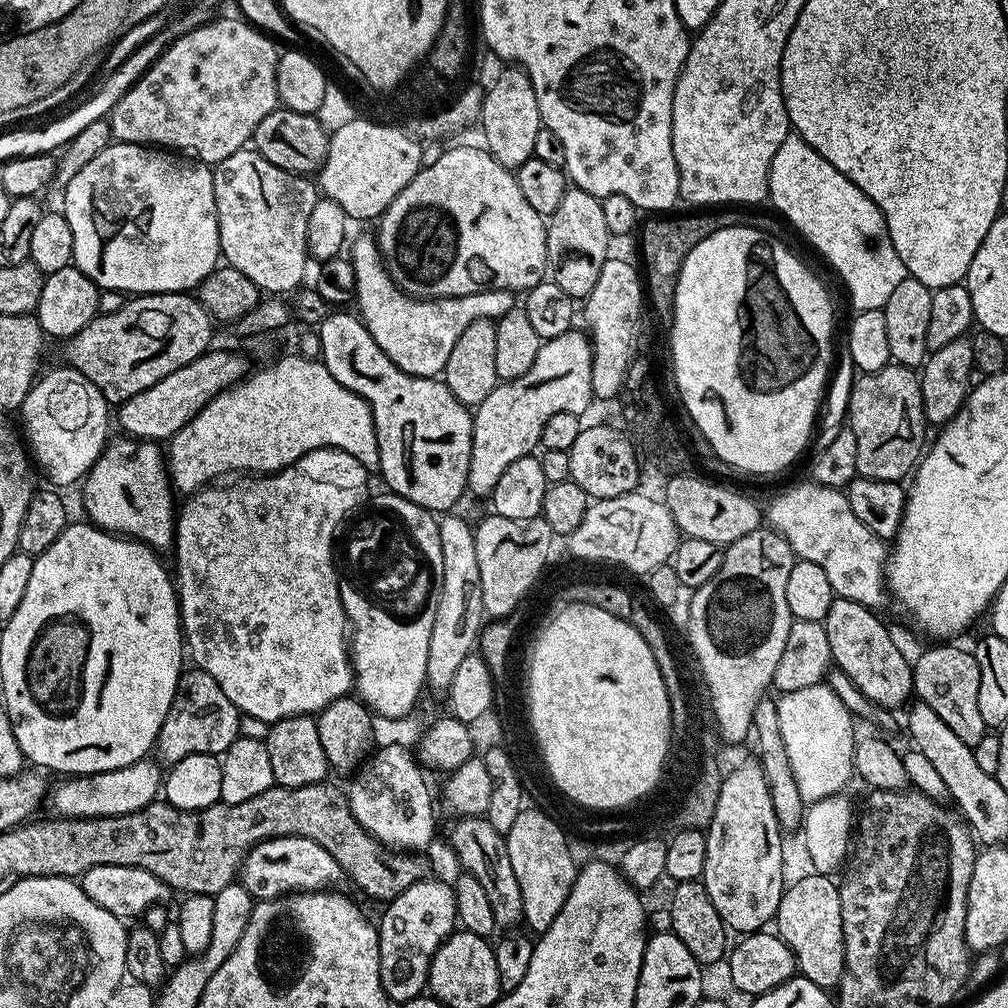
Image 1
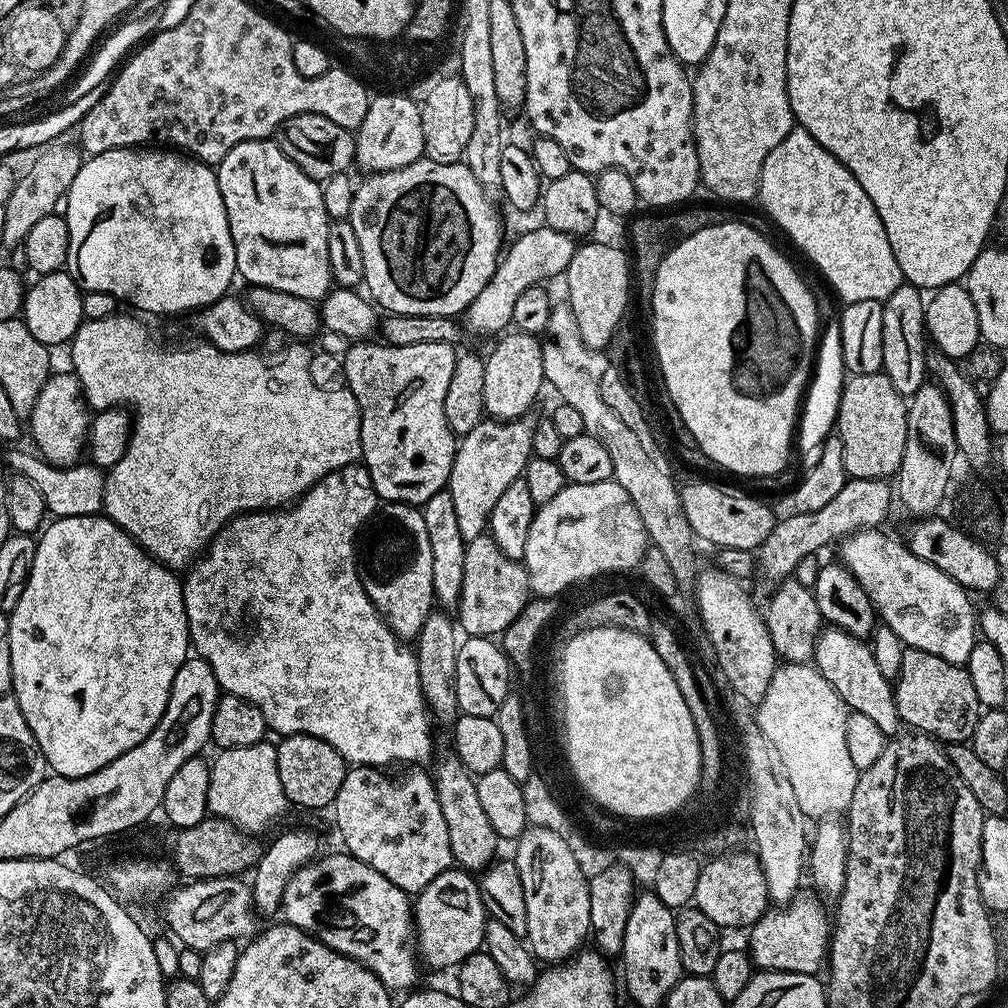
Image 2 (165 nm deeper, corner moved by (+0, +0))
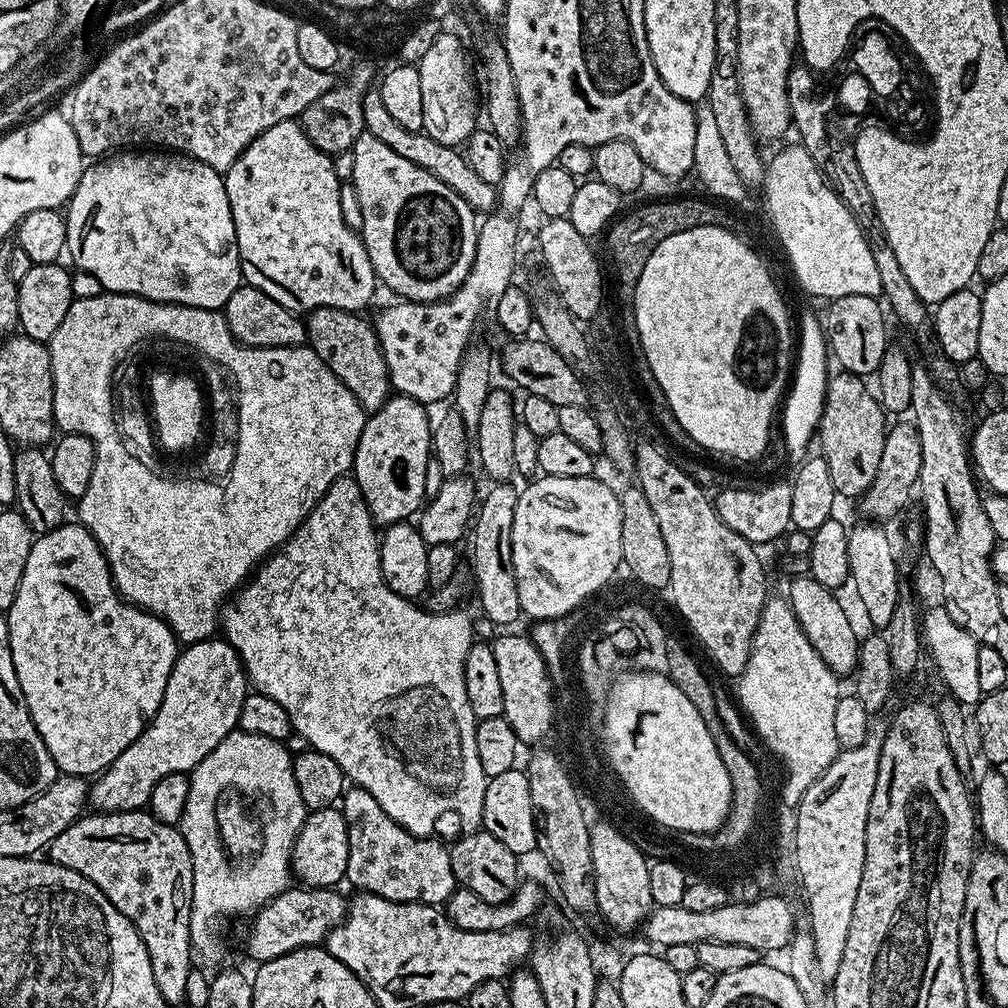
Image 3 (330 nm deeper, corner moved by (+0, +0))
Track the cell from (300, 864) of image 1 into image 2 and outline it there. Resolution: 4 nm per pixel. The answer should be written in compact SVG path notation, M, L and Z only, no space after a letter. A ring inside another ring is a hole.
M347 851L332 852L302 866L286 882L282 916L298 930L309 932L314 939L322 941L335 952L341 952L359 964L365 964L393 993L411 989L416 980L418 953L414 939L414 904L409 893L403 892L390 878L382 878L378 870L366 866Z

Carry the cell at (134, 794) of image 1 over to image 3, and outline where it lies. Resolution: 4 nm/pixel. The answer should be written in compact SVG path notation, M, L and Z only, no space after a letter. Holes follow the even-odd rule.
M209 638L199 640L196 644L187 645L176 657L176 665L166 682L166 694L162 694L162 706L158 706L156 717L144 727L144 732L133 744L126 746L126 750L122 750L122 754L118 754L118 758L114 758L114 762L109 768L104 769L103 772L99 773L91 781L88 804L91 807L94 806L93 809L102 812L134 812L143 809L151 801L154 786L158 786L158 782L162 782L162 778L166 778L166 774L191 773L192 769L198 766L198 762L202 762L202 758L206 758L206 754L210 754L210 750L214 750L214 746L218 746L218 742L222 742L222 738L226 738L231 732L237 731L240 715L242 714L242 702L248 697L249 691L250 685L248 677L244 674L244 664L234 650L234 646L230 646L227 640L223 638Z

